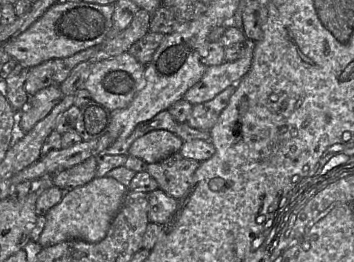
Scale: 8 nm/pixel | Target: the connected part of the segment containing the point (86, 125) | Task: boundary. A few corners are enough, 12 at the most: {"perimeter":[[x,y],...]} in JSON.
{"perimeter":[[91,99],[75,129],[84,141],[109,130],[111,111]]}

